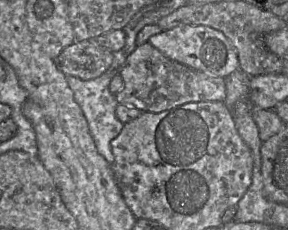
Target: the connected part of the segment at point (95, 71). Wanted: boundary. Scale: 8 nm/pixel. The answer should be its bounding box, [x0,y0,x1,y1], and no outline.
[55,39,113,80]

